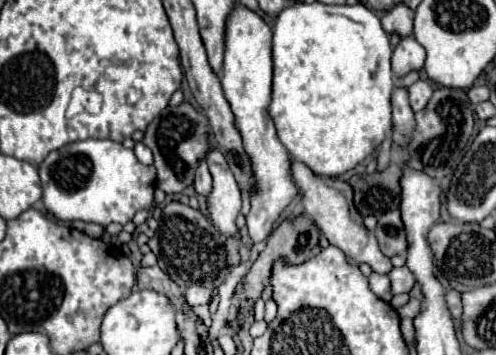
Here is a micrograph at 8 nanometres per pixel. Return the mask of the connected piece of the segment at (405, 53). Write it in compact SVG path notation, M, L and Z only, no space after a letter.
M413 36L401 38L401 42L393 50L393 58L391 58L393 74L397 78L403 78L405 74L409 74L413 70L421 70L423 62L425 62L425 50L421 48L421 44L417 44L417 40Z

